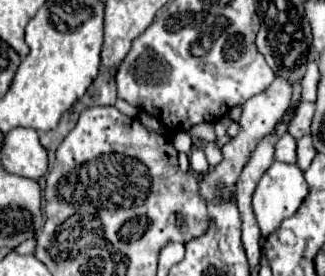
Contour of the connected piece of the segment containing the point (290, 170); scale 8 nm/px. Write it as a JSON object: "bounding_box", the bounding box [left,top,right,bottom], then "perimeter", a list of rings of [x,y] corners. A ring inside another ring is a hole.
{"bounding_box":[253,163,307,237],"perimeter":[[[273,163],[265,171],[253,193],[253,213],[261,229],[261,237],[269,237],[273,231],[277,231],[281,221],[291,217],[299,209],[305,195],[307,195],[307,183],[303,179],[303,171],[293,163]]]}

